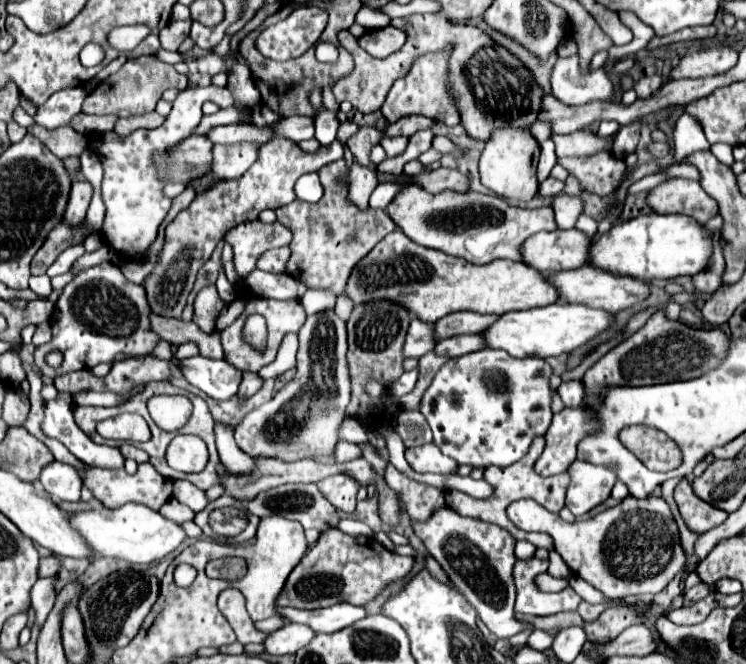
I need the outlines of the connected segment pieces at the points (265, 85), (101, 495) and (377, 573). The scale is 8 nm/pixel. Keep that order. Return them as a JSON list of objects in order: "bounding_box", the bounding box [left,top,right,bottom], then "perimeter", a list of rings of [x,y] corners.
[{"bounding_box":[240,31,354,117],"perimeter":[[[256,31],[248,33],[242,43],[240,49],[248,49],[248,63],[256,81],[256,87],[262,95],[262,101],[272,107],[276,113],[280,113],[280,117],[288,117],[288,115],[308,115],[314,117],[314,109],[308,101],[308,95],[314,87],[324,87],[324,85],[332,85],[332,81],[348,75],[354,67],[352,55],[346,49],[340,49],[340,57],[336,63],[320,63],[314,57],[314,47],[310,47],[304,55],[296,57],[296,59],[288,59],[288,61],[272,61],[262,57],[256,47],[254,47],[254,39],[256,39]]]},{"bounding_box":[88,463,172,511],"perimeter":[[[142,463],[134,475],[128,475],[126,469],[98,469],[92,467],[92,473],[88,473],[88,487],[92,489],[94,497],[108,509],[122,507],[128,501],[148,505],[154,511],[160,511],[160,507],[170,501],[172,497],[172,481],[168,477],[162,477],[150,463]]]},{"bounding_box":[278,529,412,609],"perimeter":[[[328,529],[290,573],[278,597],[278,607],[322,609],[342,601],[364,607],[366,603],[374,601],[390,583],[404,579],[412,571],[412,565],[412,557],[388,553],[388,549],[380,547],[376,539],[360,537],[358,541],[356,537],[344,535],[338,529]]]}]

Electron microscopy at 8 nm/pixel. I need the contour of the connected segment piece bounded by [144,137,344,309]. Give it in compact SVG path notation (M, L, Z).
M272 137L260 147L260 159L248 169L248 173L244 173L244 177L220 181L216 187L198 195L192 205L166 227L166 245L160 253L160 263L144 281L150 309L184 309L198 269L210 259L216 243L230 227L258 219L264 209L276 209L292 203L296 199L292 185L302 173L318 171L342 157L344 149L338 139L328 147L320 147L316 153L304 153L294 141L286 137Z

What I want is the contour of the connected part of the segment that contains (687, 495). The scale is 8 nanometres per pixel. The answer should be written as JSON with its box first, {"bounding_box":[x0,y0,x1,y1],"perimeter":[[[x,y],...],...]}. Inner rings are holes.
{"bounding_box":[674,479,728,533],"perimeter":[[[682,479],[678,483],[678,487],[674,491],[674,499],[676,499],[678,509],[680,509],[686,525],[690,527],[690,531],[704,533],[704,531],[718,527],[720,523],[724,523],[728,519],[726,511],[720,511],[720,509],[704,503],[700,497],[696,497],[696,493],[692,491],[692,487],[686,479]]]}

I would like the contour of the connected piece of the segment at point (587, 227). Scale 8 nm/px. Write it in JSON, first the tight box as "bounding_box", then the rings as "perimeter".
{"bounding_box":[576,215,598,235],"perimeter":[[[582,215],[580,219],[578,219],[578,223],[576,223],[576,227],[582,231],[582,233],[586,233],[586,235],[594,235],[596,233],[596,227],[598,227],[598,223],[592,219],[592,217],[588,217],[588,215]]]}

